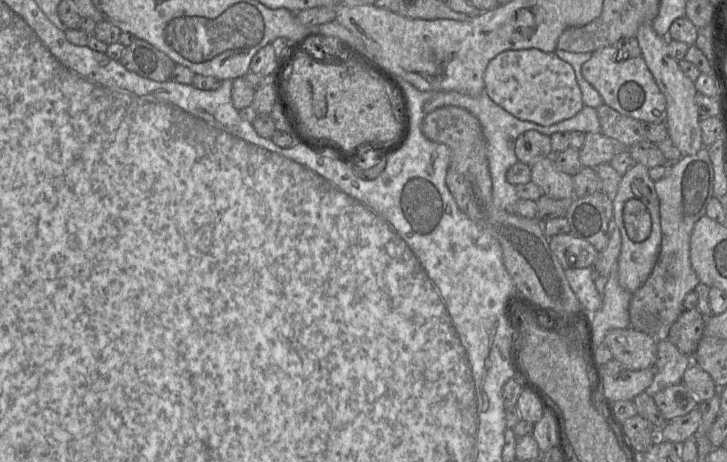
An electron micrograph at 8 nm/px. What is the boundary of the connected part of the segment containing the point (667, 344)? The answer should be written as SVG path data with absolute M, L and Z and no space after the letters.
M668 339L657 340L657 351L655 376L651 385L645 390L651 397L666 387L681 384L685 370L692 363L691 357L683 354Z

